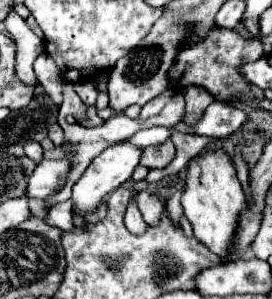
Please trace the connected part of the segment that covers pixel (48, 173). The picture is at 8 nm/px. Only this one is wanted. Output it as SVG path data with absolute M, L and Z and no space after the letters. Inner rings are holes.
M68 158L42 160L36 166L36 170L32 172L32 176L28 178L28 196L44 200L44 198L56 194L56 190L60 190L60 186L64 186L68 166L70 166Z

